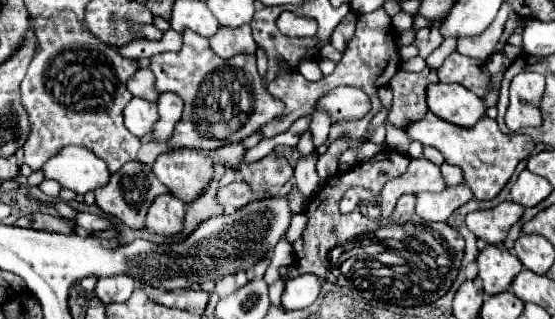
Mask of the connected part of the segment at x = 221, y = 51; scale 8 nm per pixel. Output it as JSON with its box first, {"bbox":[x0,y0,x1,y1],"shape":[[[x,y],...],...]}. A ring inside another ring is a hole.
{"bbox":[209,25,257,59],"shape":[[[243,25],[243,27],[237,27],[237,29],[221,27],[221,31],[217,31],[209,39],[209,43],[211,43],[211,49],[221,59],[231,59],[233,55],[239,55],[239,53],[255,55],[255,51],[257,51],[257,43],[251,37],[249,25]]]}

